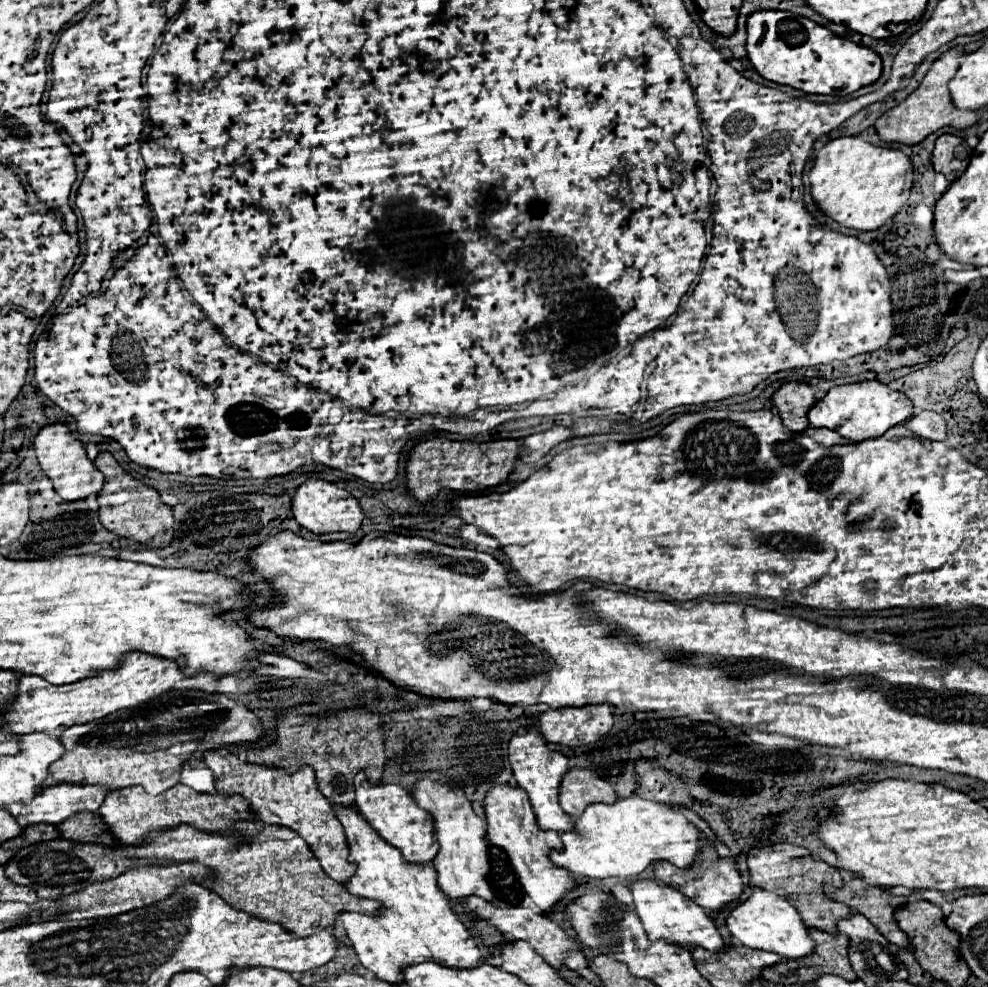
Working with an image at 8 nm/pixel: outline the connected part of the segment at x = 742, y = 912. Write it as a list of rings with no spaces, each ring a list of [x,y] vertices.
[[[756,889],[748,901],[732,909],[730,917],[726,919],[726,927],[742,945],[750,949],[778,953],[784,959],[808,957],[810,953],[814,953],[814,947],[816,947],[802,915],[784,897],[764,889]]]

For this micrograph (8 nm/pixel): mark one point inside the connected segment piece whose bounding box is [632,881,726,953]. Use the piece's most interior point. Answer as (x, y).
(666, 914)

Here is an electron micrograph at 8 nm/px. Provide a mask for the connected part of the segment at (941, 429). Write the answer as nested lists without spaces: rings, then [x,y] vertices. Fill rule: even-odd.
[[[922,411],[920,415],[914,415],[904,423],[910,431],[916,435],[922,435],[932,441],[944,441],[946,439],[946,421],[940,413],[936,411]]]

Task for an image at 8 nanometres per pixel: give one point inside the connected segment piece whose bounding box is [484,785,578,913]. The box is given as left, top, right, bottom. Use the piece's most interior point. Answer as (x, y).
(511, 823)

